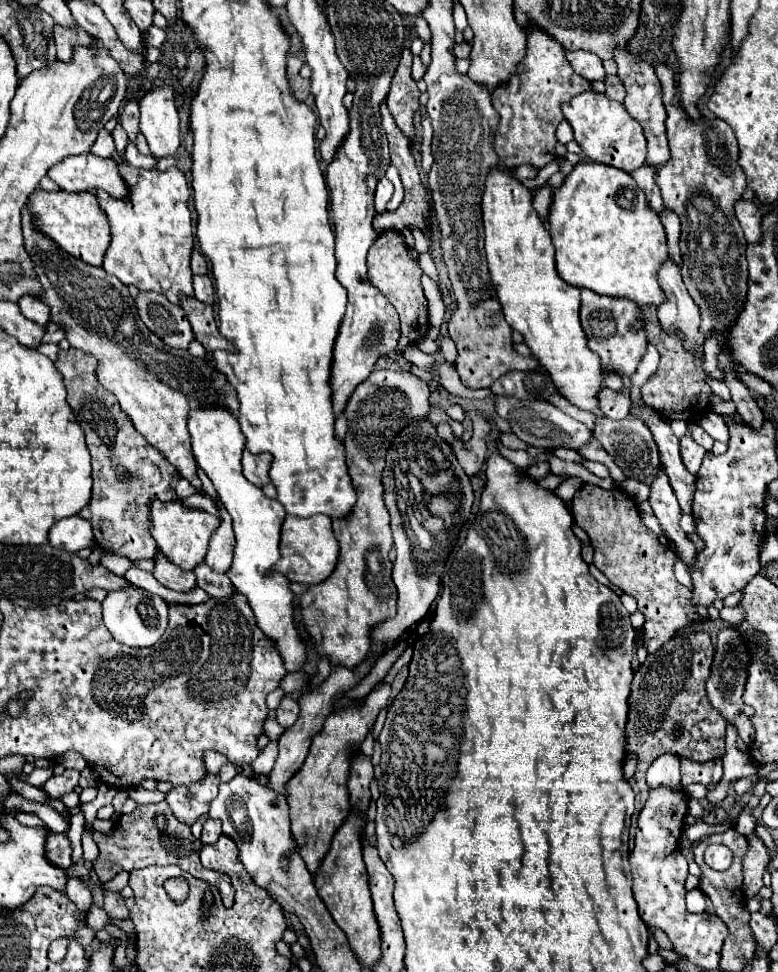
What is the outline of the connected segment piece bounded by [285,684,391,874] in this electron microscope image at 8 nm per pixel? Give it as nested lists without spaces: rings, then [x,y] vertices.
[[[387,684],[375,686],[369,692],[369,696],[365,696],[361,708],[345,708],[345,710],[333,712],[327,718],[323,730],[313,738],[305,764],[285,784],[285,800],[291,810],[291,832],[293,832],[293,838],[299,842],[299,848],[301,848],[299,854],[303,856],[307,870],[311,874],[317,872],[321,858],[325,858],[325,854],[329,852],[333,834],[337,832],[337,828],[341,826],[341,822],[351,810],[349,790],[347,790],[349,758],[365,740],[379,710],[387,706],[389,694],[391,694],[391,686]]]

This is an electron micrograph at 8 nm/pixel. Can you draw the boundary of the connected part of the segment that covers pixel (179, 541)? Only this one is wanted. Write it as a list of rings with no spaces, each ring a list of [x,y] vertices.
[[[161,500],[151,502],[151,520],[153,520],[151,534],[153,534],[161,554],[171,558],[171,562],[181,566],[183,570],[193,570],[197,564],[203,562],[209,540],[219,526],[219,520],[207,512],[191,510],[191,508],[183,506],[181,502],[161,502]]]

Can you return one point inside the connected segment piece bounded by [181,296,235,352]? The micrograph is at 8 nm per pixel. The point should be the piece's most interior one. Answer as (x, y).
(201, 316)

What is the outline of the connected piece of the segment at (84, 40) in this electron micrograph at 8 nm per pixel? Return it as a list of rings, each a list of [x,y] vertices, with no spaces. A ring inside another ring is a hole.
[[[55,26],[53,30],[55,36],[55,46],[57,46],[57,58],[61,62],[71,62],[73,60],[73,48],[75,46],[93,46],[93,36],[89,36],[85,30],[81,28],[63,28],[63,26]]]

